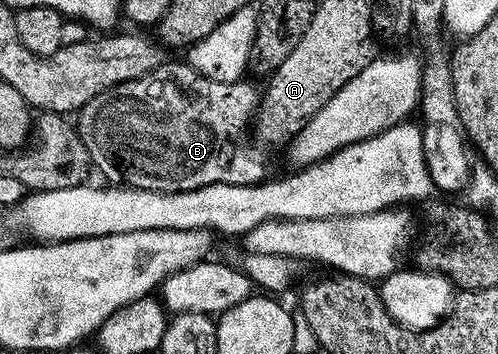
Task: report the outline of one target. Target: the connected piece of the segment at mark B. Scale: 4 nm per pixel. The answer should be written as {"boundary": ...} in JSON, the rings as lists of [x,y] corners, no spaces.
{"boundary":[[[166,63],[161,69],[114,85],[94,99],[88,99],[76,113],[78,135],[90,152],[93,168],[97,172],[99,169],[110,183],[171,193],[188,192],[209,184],[256,185],[265,182],[268,174],[263,150],[257,144],[246,142],[246,133],[248,137],[260,104],[259,90],[254,90],[248,82],[243,79],[229,85],[200,75],[189,63]]]}

